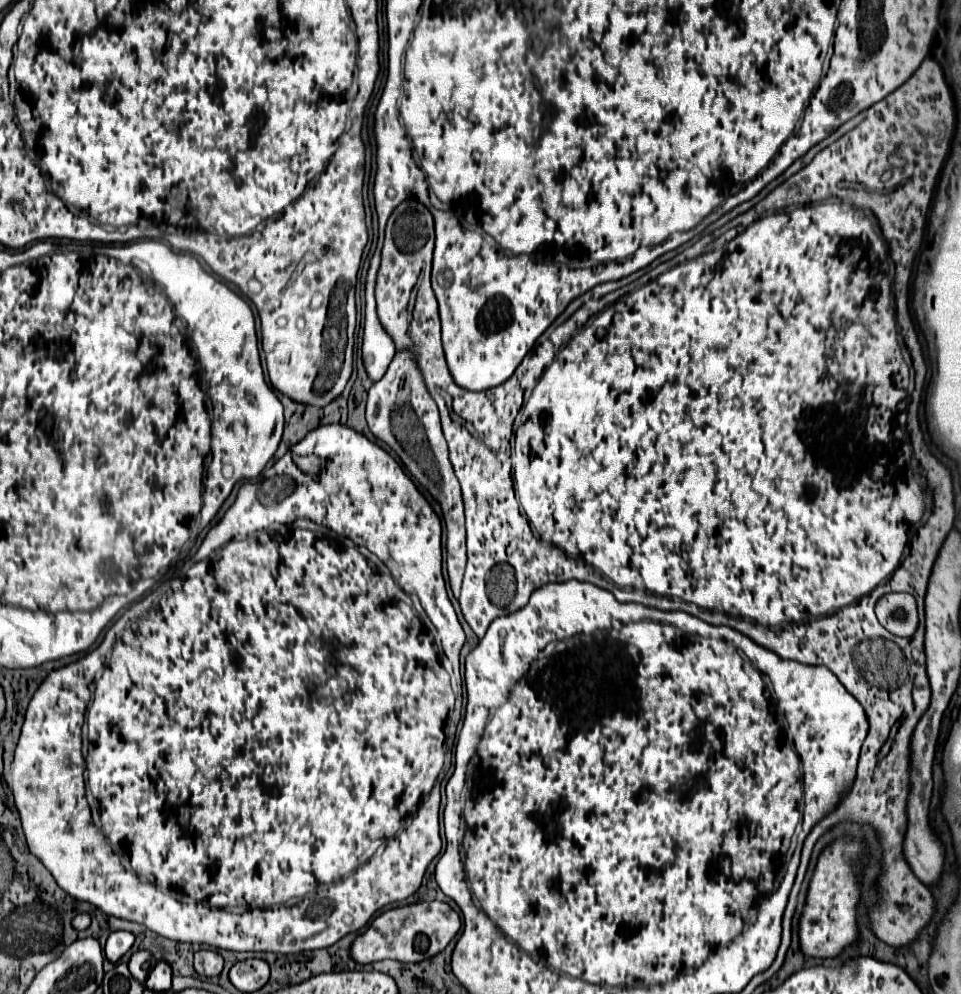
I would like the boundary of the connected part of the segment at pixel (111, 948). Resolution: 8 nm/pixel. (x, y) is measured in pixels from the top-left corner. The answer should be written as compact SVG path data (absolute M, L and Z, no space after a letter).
M111 932L103 950L105 958L113 964L119 962L131 950L133 942L135 942L135 936L131 932Z

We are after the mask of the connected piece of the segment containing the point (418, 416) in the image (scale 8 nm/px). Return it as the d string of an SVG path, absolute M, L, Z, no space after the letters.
M411 352L395 354L385 376L375 382L369 390L367 398L367 424L371 432L389 444L409 468L411 476L423 484L433 498L439 500L443 508L443 516L447 522L447 570L449 584L455 596L459 596L461 580L465 572L465 514L463 514L463 498L457 476L449 462L447 442L441 432L439 410L429 392L425 390L425 382L421 382L421 372L417 370L415 356Z

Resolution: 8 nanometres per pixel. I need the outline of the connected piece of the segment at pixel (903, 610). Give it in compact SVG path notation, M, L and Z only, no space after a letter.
M887 594L875 606L881 626L895 636L911 636L917 630L917 606L911 598L911 594Z

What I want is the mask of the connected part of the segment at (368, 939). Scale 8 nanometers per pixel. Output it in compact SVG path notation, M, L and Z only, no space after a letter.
M417 902L403 908L393 908L373 920L365 934L357 936L351 946L351 956L359 964L371 964L377 960L399 960L399 962L423 962L439 954L459 932L461 918L445 902Z

